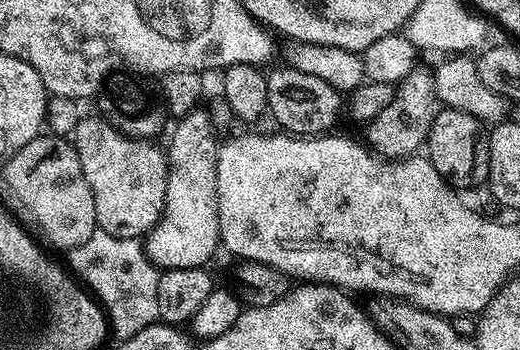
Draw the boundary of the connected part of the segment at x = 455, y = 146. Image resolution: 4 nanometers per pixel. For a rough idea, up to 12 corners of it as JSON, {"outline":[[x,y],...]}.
{"outline":[[440,109],[425,157],[456,191],[484,185],[484,123]]}

